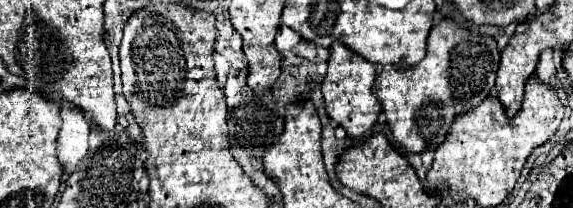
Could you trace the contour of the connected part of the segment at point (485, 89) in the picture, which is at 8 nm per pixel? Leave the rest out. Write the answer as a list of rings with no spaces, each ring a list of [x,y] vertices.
[[[443,19],[429,33],[425,59],[411,67],[401,67],[401,65],[383,67],[383,71],[377,75],[373,83],[373,95],[381,103],[381,109],[387,117],[387,125],[391,127],[395,141],[405,151],[421,155],[427,149],[435,151],[443,143],[447,129],[451,127],[457,115],[469,109],[475,109],[483,99],[491,95],[491,89],[495,87],[497,67],[499,67],[499,51],[497,51],[497,43],[493,37],[465,31],[459,25],[455,25],[451,19]]]

